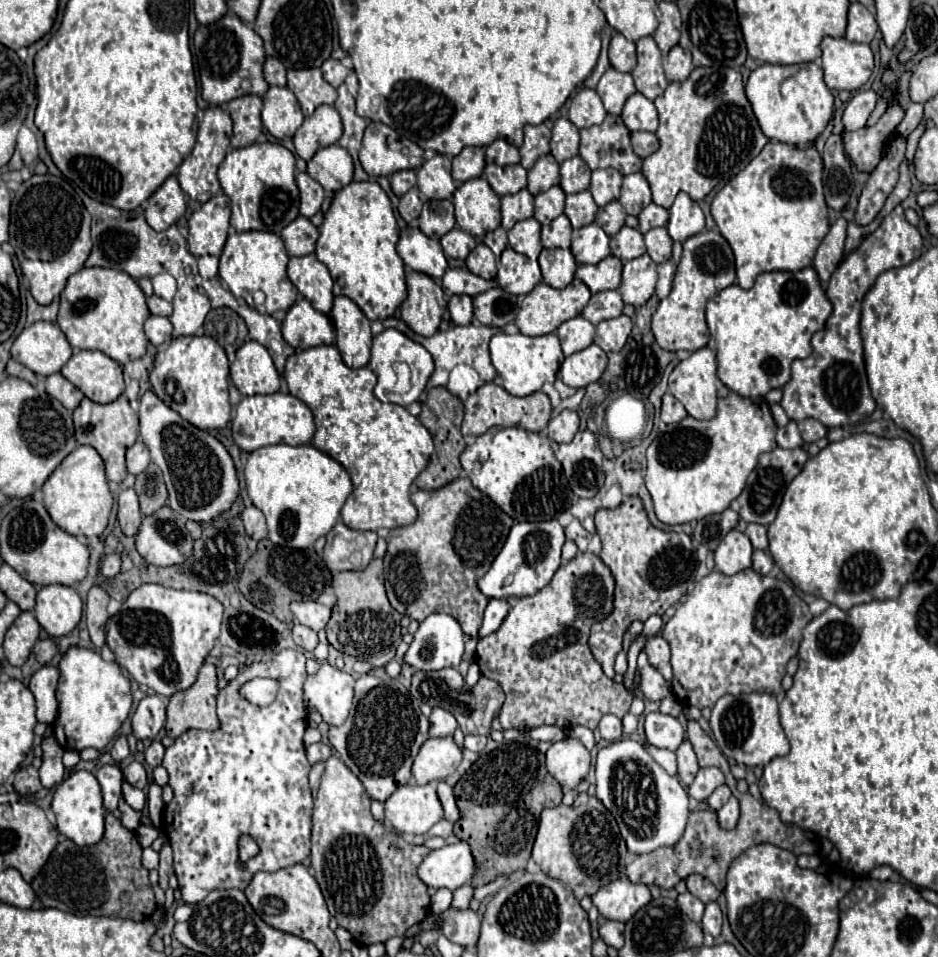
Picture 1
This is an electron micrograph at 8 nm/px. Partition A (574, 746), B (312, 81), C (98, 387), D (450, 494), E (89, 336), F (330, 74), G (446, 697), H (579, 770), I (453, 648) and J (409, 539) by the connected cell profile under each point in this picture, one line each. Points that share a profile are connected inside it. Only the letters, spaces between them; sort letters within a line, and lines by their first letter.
A H
B
C
D J
E
F
G
I

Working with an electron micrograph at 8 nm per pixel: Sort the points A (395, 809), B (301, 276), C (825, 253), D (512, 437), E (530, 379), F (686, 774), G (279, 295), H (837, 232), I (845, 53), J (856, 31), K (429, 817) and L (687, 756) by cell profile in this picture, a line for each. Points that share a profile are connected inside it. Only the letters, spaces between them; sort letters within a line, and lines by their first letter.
A K
B
C H
D
E
F L
G
I
J

